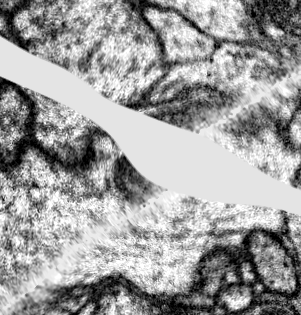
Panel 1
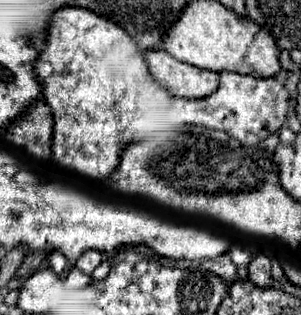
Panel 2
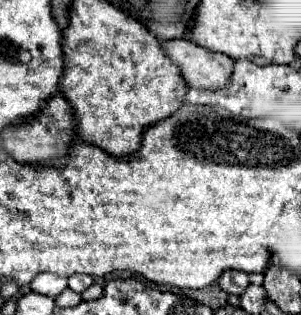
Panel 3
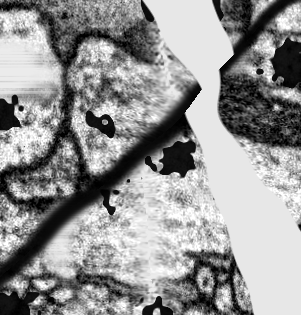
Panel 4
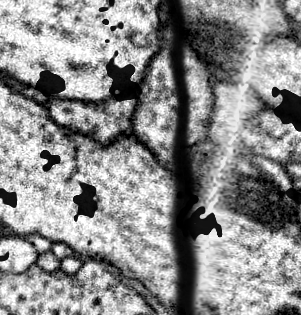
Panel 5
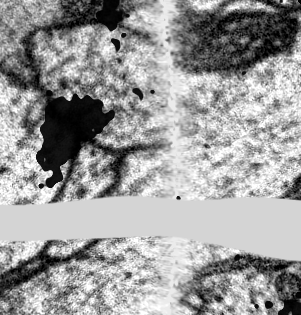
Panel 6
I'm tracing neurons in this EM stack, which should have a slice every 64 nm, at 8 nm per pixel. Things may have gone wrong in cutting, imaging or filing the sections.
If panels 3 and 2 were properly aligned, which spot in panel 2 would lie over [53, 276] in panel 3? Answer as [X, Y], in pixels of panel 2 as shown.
[66, 251]

